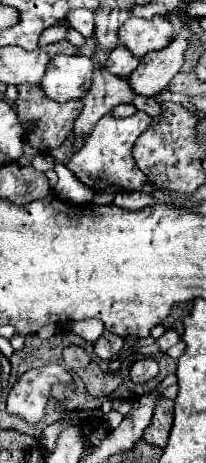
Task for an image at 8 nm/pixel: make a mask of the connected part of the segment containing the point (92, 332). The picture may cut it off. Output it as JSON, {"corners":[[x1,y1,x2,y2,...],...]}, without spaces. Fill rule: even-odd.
{"corners":[[80,320,70,322,70,330,88,342,96,342,104,332,104,324,100,320]]}

